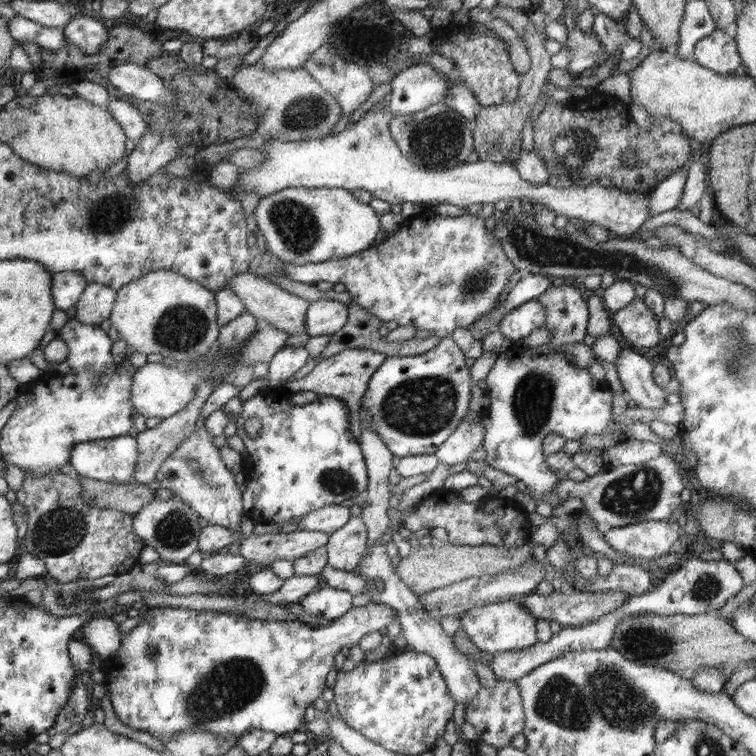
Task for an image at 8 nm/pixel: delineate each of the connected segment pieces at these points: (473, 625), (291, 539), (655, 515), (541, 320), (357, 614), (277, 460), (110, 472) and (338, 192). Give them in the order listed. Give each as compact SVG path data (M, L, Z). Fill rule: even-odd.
M508 600L507 602L472 608L466 612L466 616L461 617L460 622L461 629L468 634L470 640L480 650L494 654L533 647L538 642L536 638L537 619L520 600Z
M296 532L282 534L252 534L240 542L240 555L251 565L268 568L275 560L295 561L311 550L326 546L330 535L324 532Z
M662 454L636 465L605 469L584 482L562 478L558 480L557 494L564 501L580 498L584 503L582 511L587 512L604 532L646 520L670 521L672 514L684 508L681 500L681 493L685 490L681 465L676 457Z
M538 300L530 301L505 314L498 324L498 330L513 343L520 343L520 338L528 336L536 328L544 328L547 319L545 305Z
M372 603L362 607L352 608L345 616L340 618L324 621L317 627L304 621L291 621L286 619L283 621L260 620L250 617L235 616L234 614L219 613L216 611L196 611L178 607L158 606L144 609L143 614L146 616L134 628L124 635L121 640L120 648L109 659L102 662L102 671L105 680L103 685L105 690L110 692L110 700L114 712L120 722L128 724L134 730L144 730L150 732L154 738L162 741L164 737L172 737L174 734L186 730L194 730L195 728L205 729L206 732L213 732L216 737L228 737L230 734L243 735L250 731L265 730L266 732L274 732L274 734L286 734L286 732L294 732L300 724L302 724L302 716L306 712L306 708L310 704L314 704L320 696L322 690L326 686L326 674L334 668L334 656L344 648L344 646L354 646L358 644L366 635L372 632L378 632L382 628L398 622L398 612L390 608L388 605L381 603Z
M282 384L275 385L274 388L268 387L244 401L242 412L234 419L237 426L235 434L244 442L245 453L252 460L252 466L242 472L248 478L248 487L244 491L246 517L255 523L298 523L316 509L351 503L353 498L366 491L370 483L361 445L349 429L349 409L345 401L334 396L321 395L310 404L292 404L289 401L291 394ZM250 418L257 418L262 423L256 438L248 437L244 430L244 422Z
M126 435L113 439L102 439L77 444L73 448L73 454L69 458L69 462L74 467L74 474L88 479L112 483L134 483L139 459L140 454L137 449L137 438Z
M285 188L262 197L253 215L268 250L282 262L290 264L320 264L330 258L355 256L374 245L376 234L381 229L381 214L343 188Z

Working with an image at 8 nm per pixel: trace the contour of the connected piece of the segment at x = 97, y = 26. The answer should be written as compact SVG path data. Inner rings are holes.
M95 13L72 18L62 29L66 40L80 48L84 54L96 54L108 42L108 24L102 24L102 18L98 18Z

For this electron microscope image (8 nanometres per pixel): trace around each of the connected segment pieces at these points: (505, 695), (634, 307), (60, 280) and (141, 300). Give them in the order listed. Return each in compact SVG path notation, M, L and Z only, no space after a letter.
M497 680L495 686L484 686L465 708L465 720L474 725L476 741L500 750L512 746L516 734L525 730L526 712L521 696L521 687L516 680Z
M636 297L628 306L612 314L612 320L629 344L652 348L658 344L658 319L643 300Z
M57 272L52 277L52 293L58 310L64 311L75 306L88 286L87 280L79 272Z
M152 271L125 284L117 290L117 297L109 316L111 325L128 344L128 348L142 354L162 354L172 364L185 364L208 355L214 350L220 338L217 323L217 301L213 289L206 288L198 281L190 280L174 271Z

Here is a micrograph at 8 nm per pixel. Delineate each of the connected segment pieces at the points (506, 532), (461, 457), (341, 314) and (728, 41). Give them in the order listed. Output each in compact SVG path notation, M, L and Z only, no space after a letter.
M445 490L440 496L431 494L422 500L415 507L414 513L403 521L402 526L412 533L422 528L444 528L448 532L449 544L461 546L516 548L526 544L526 540L530 537L530 526L526 516L506 506L506 500L497 497L494 500L470 504L469 501L450 496L450 491Z
M463 420L454 432L436 449L434 456L440 464L453 467L471 460L472 454L482 447L485 430L480 420Z
M331 298L312 301L305 316L305 330L312 336L333 335L348 322L347 306Z
M716 29L696 44L695 61L718 74L731 74L741 71L742 60L738 55L733 32Z

